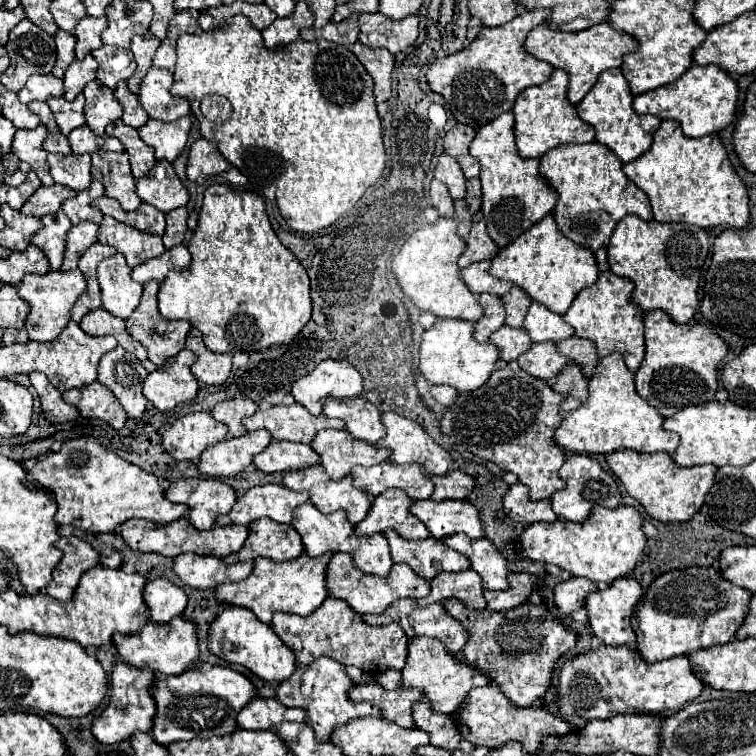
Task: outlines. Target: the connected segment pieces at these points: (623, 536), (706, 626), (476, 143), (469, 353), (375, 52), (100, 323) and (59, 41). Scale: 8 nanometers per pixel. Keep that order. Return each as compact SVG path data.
M620 505L616 509L594 507L582 523L568 523L562 519L554 523L532 523L520 535L520 543L532 561L558 565L574 577L586 577L596 585L610 585L614 579L634 569L646 547L646 537L642 533L642 515L638 509Z
M690 567L684 571L664 573L650 583L630 619L632 629L636 633L636 651L642 661L658 663L676 655L688 655L698 649L730 643L736 639L734 633L738 631L738 625L742 625L742 617L746 613L746 603L750 601L750 597L752 593L746 593L746 589L730 585L724 577L720 577L716 567Z
M502 113L484 125L470 143L470 155L480 163L482 213L486 219L486 231L500 249L510 245L516 237L554 209L554 193L550 193L550 189L546 189L544 181L538 177L538 159L518 157L512 131L512 113Z
M436 319L430 329L422 333L420 339L420 363L418 369L424 379L432 385L450 385L456 391L478 389L494 371L494 363L498 361L498 349L490 343L476 343L472 333L474 325L466 321L454 319Z
M356 41L352 45L352 53L366 67L368 75L374 79L374 95L376 103L390 99L390 75L394 69L394 57L386 49L370 49Z
M96 309L84 315L84 319L80 321L80 327L84 333L94 335L94 337L102 337L102 335L112 335L116 337L118 345L130 353L134 353L140 361L148 359L148 353L142 345L138 345L138 341L134 341L128 333L126 333L126 321L114 317L112 313L108 313L106 309Z
M58 29L54 33L54 41L56 41L56 65L54 65L54 71L52 75L62 79L64 77L64 69L74 61L74 45L76 45L76 37Z

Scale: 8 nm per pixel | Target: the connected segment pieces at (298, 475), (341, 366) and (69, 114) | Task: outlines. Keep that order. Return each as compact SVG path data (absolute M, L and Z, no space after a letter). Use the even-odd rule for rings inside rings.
M312 465L298 471L284 471L282 479L284 485L292 491L308 491L310 501L318 511L346 511L352 525L362 521L362 517L366 517L370 509L370 499L366 497L366 493L350 485L350 475L342 477L340 481L330 481L330 477L322 473L322 465Z
M322 361L314 371L300 377L292 385L296 403L304 405L312 415L320 415L328 397L350 399L362 393L362 375L348 361Z
M78 95L74 101L66 101L64 97L50 97L46 101L54 113L54 119L56 119L56 125L60 127L60 131L64 135L68 135L72 129L80 127L86 123L84 119L84 97Z

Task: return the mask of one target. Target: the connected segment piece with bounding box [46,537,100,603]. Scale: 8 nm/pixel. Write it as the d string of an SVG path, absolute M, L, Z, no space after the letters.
M60 537L56 547L62 551L62 559L52 573L52 583L46 593L58 601L70 601L72 591L80 581L80 575L98 565L98 553L78 537Z

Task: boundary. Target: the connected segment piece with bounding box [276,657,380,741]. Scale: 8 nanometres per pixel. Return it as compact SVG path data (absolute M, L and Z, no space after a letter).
M320 657L310 665L304 665L304 667L298 665L296 671L276 687L276 699L286 707L304 709L306 717L308 717L308 725L314 729L314 735L318 737L318 741L330 741L330 733L338 725L342 725L350 719L356 719L356 717L366 717L366 715L378 717L380 715L376 705L350 703L350 699L346 697L350 687L352 687L352 681L346 675L344 667L330 657Z

